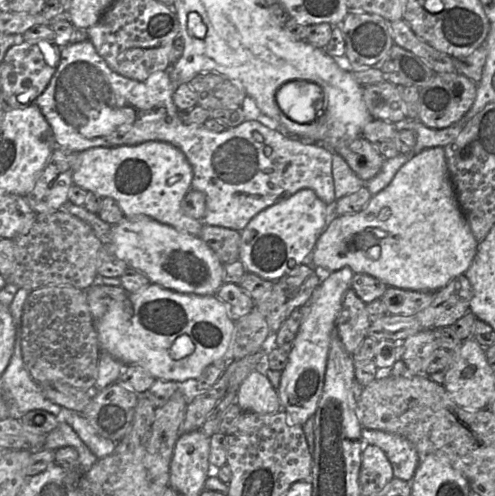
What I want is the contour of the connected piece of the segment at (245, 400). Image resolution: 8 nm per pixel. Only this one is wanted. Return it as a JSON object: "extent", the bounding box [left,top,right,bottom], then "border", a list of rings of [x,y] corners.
{"extent":[236,370,281,414],"border":[[[256,370],[240,384],[236,403],[243,412],[270,414],[281,410],[277,389],[264,374]]]}

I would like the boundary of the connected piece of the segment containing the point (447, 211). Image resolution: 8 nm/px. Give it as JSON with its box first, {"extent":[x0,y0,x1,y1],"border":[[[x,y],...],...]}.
{"extent":[309,147,479,292],"border":[[[431,147],[423,149],[408,160],[395,174],[391,182],[379,193],[373,195],[367,205],[356,214],[336,216],[322,231],[311,253],[309,264],[316,268],[321,280],[331,272],[343,267],[349,267],[354,273],[365,273],[374,276],[384,282],[388,287],[396,287],[407,290],[436,292],[444,287],[456,276],[465,274],[473,261],[479,241],[473,235],[468,221],[458,203],[455,189],[450,178],[445,158],[444,147]]]}

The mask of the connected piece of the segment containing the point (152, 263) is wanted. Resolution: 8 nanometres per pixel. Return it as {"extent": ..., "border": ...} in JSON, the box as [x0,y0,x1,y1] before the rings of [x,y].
{"extent":[110,215,224,295],"border":[[[137,215],[131,218],[124,216],[120,222],[111,225],[110,242],[115,245],[119,257],[130,268],[143,273],[150,283],[163,288],[185,294],[216,295],[223,284],[224,264],[202,239],[157,222],[146,215]]]}

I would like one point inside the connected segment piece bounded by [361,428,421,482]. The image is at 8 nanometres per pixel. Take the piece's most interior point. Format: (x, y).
(402, 454)

